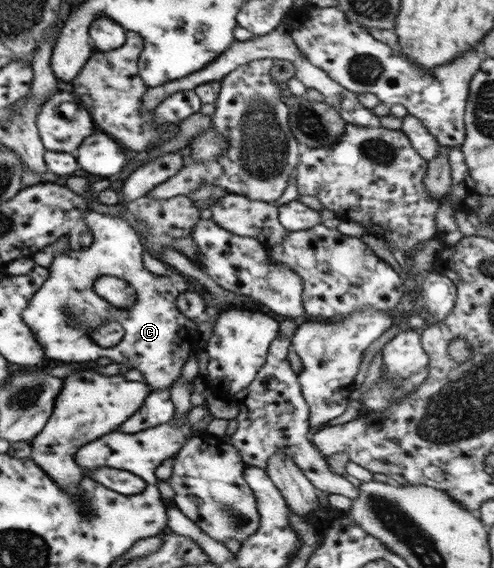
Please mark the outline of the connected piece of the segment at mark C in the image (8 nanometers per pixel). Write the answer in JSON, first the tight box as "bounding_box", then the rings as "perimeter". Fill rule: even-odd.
{"bounding_box":[21,210,204,390],"perimeter":[[[90,210],[83,214],[83,222],[90,230],[91,245],[84,250],[55,253],[46,268],[47,280],[33,293],[21,312],[22,322],[33,332],[44,358],[87,362],[103,356],[138,370],[150,390],[169,388],[180,376],[190,351],[196,349],[199,334],[195,322],[178,312],[176,296],[189,290],[204,293],[203,286],[196,279],[188,279],[179,272],[171,271],[162,277],[149,272],[143,266],[141,255],[145,250],[132,222]],[[100,276],[125,280],[135,291],[135,304],[129,308],[115,308],[97,296],[92,284]],[[67,319],[71,319],[70,323]],[[107,321],[118,322],[124,334],[117,344],[99,348],[87,332]]]}

